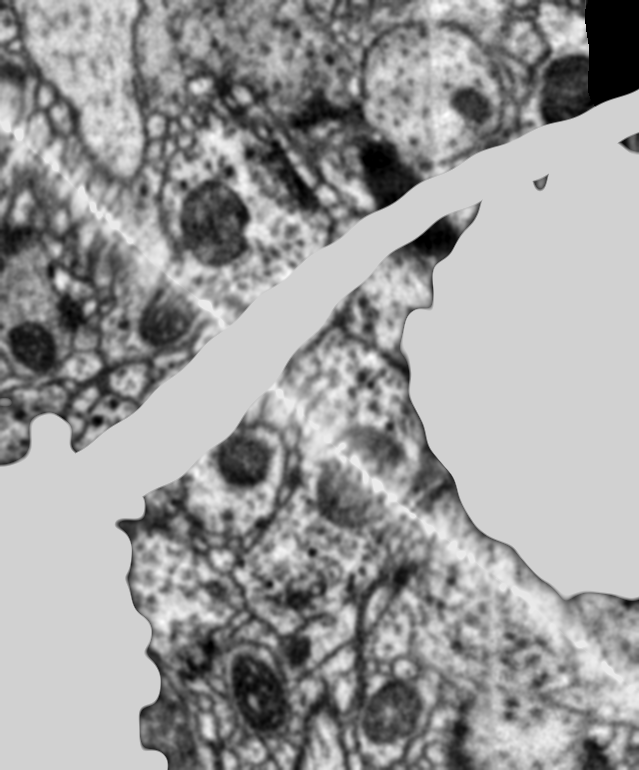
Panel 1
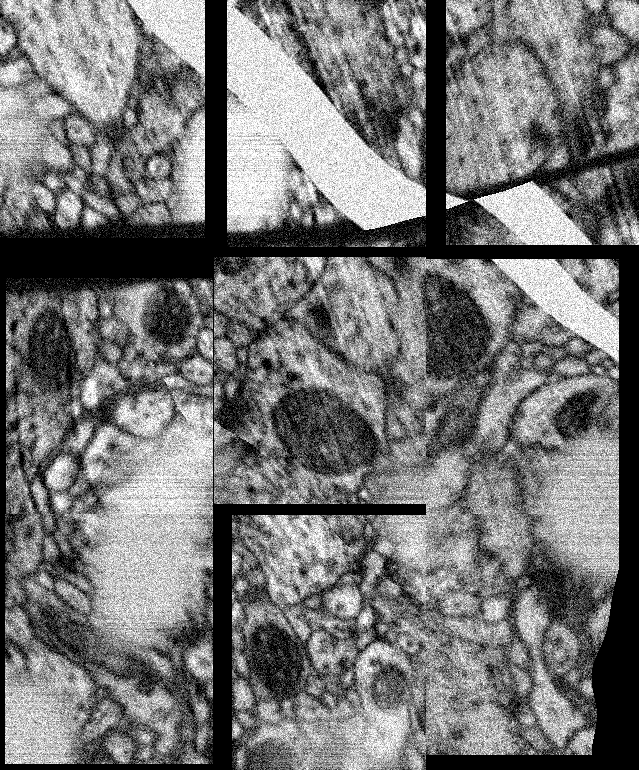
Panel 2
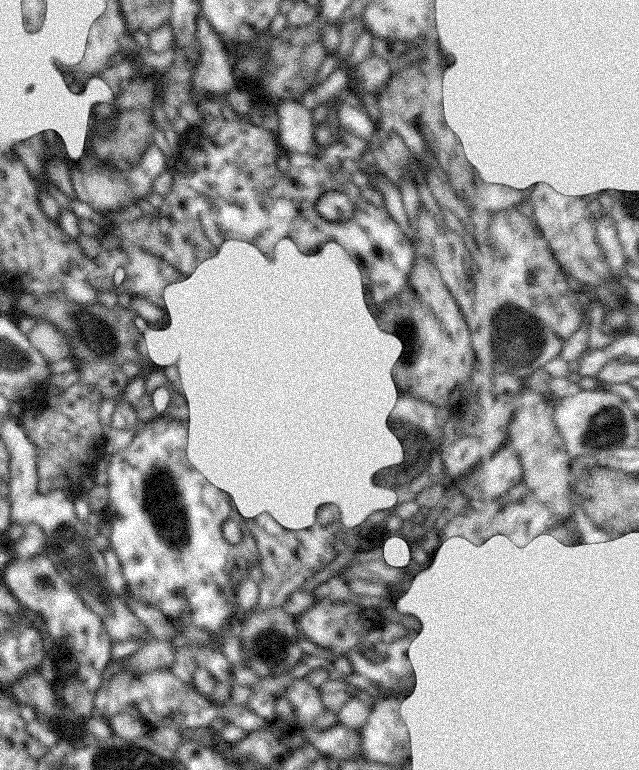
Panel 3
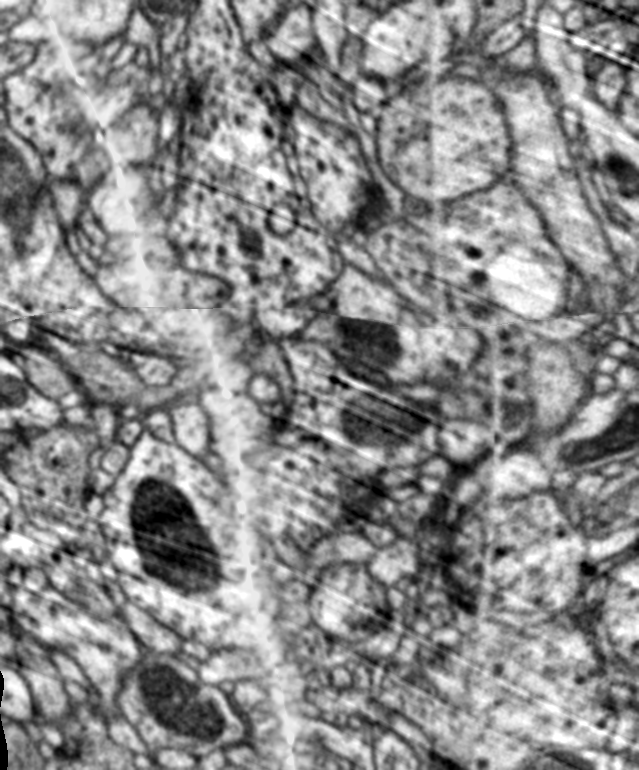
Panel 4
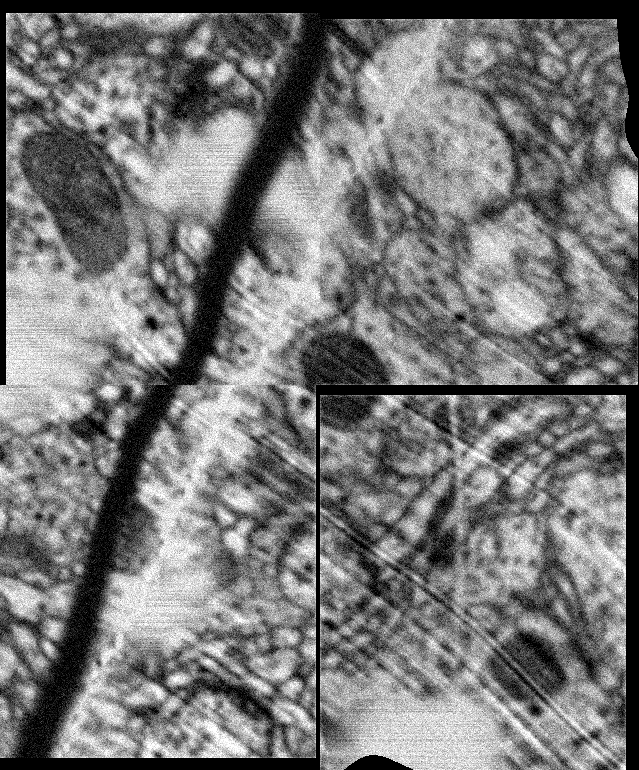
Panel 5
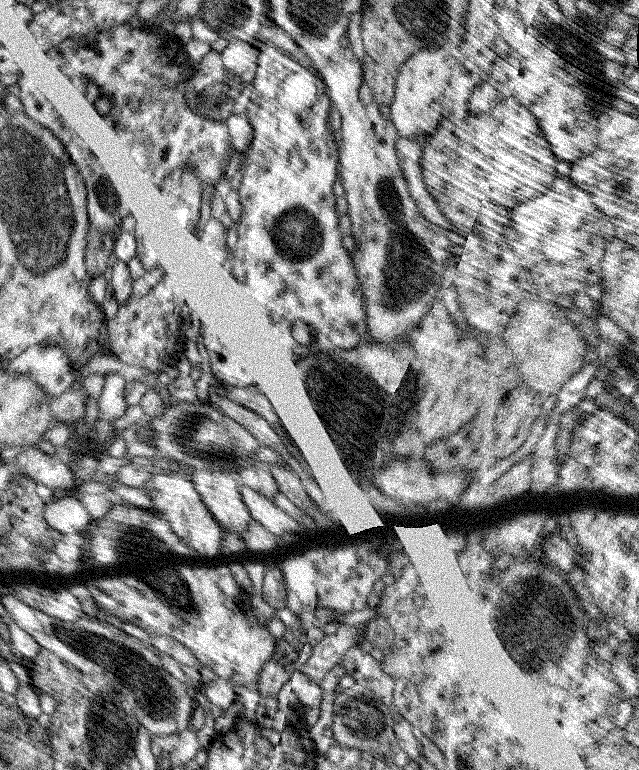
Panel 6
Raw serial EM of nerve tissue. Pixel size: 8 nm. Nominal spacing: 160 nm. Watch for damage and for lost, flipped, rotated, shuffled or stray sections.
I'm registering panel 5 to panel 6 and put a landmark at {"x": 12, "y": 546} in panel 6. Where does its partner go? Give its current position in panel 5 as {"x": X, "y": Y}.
{"x": 51, "y": 499}

